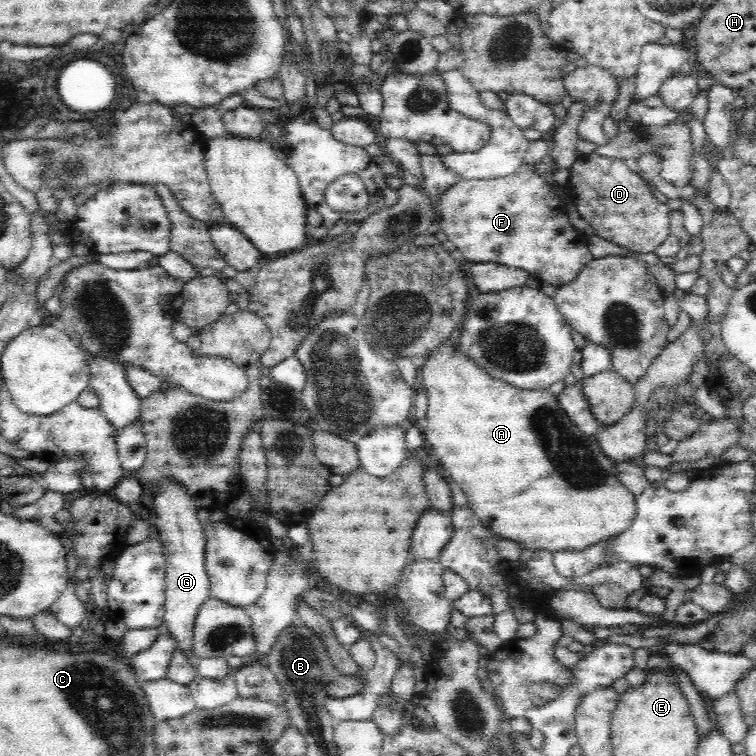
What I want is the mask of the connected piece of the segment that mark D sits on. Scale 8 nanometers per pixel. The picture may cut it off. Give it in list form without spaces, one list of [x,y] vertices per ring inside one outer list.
[[[597,153],[579,156],[571,167],[570,178],[565,186],[566,195],[574,202],[582,218],[592,227],[598,237],[611,241],[635,252],[653,252],[668,236],[671,236],[668,210],[650,192],[638,174],[618,158],[605,158]]]

